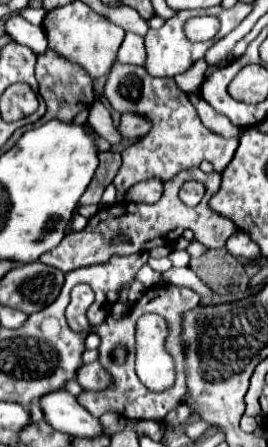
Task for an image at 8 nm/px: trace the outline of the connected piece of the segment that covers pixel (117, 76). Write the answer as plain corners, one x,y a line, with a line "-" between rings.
116,61
108,73
104,97
116,111
134,111
152,121
152,131
122,151
122,167
114,179
114,187
120,195
126,195
132,185
144,179
160,177
162,181
168,181
182,169
198,167
202,161
210,161
214,171
224,171
238,149
238,139
224,139
202,125
188,95
174,83
174,79
150,77
144,67

